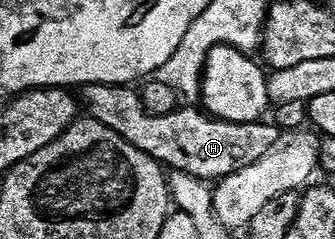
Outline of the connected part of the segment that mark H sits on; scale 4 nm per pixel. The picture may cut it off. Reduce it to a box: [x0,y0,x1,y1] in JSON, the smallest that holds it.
[81,83,280,181]

